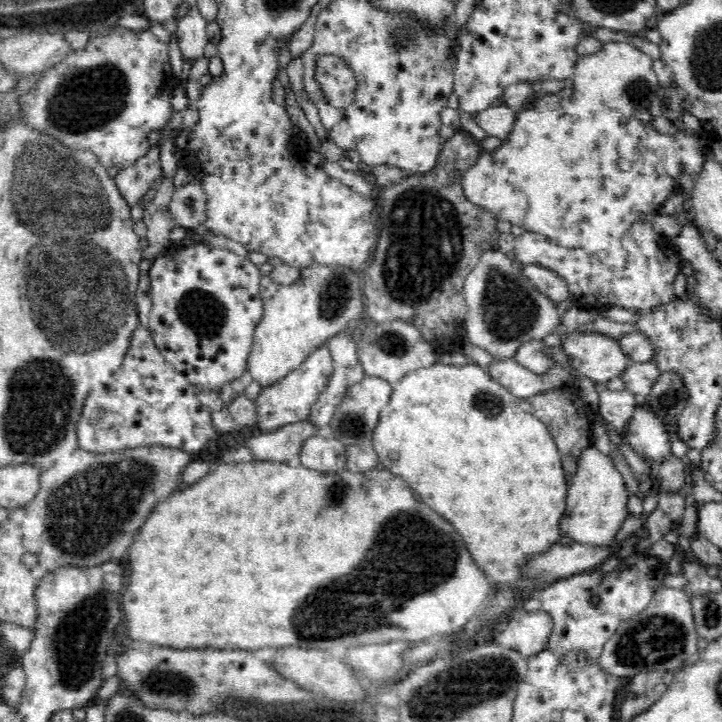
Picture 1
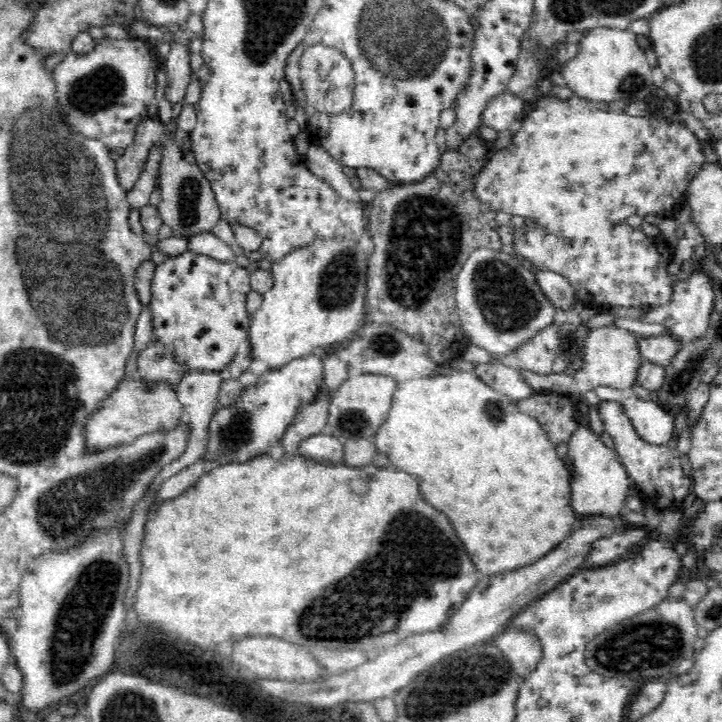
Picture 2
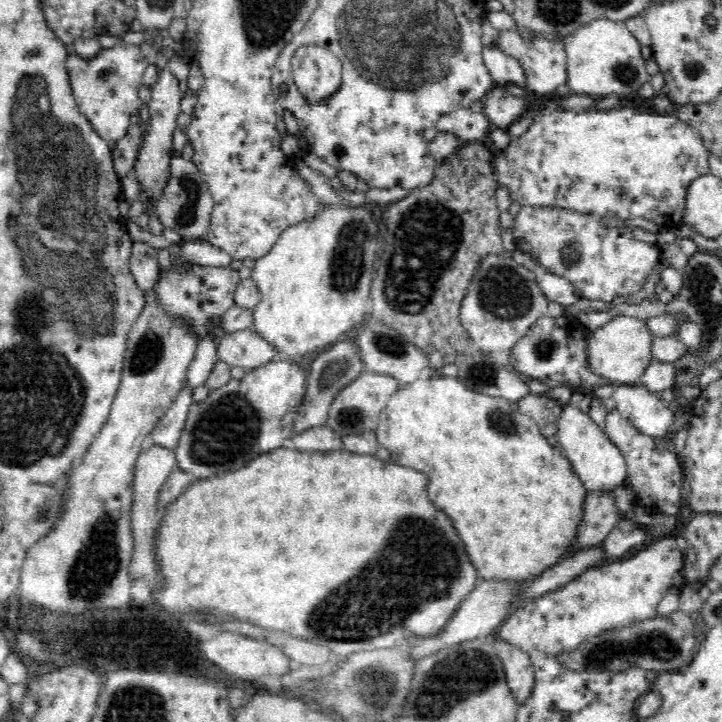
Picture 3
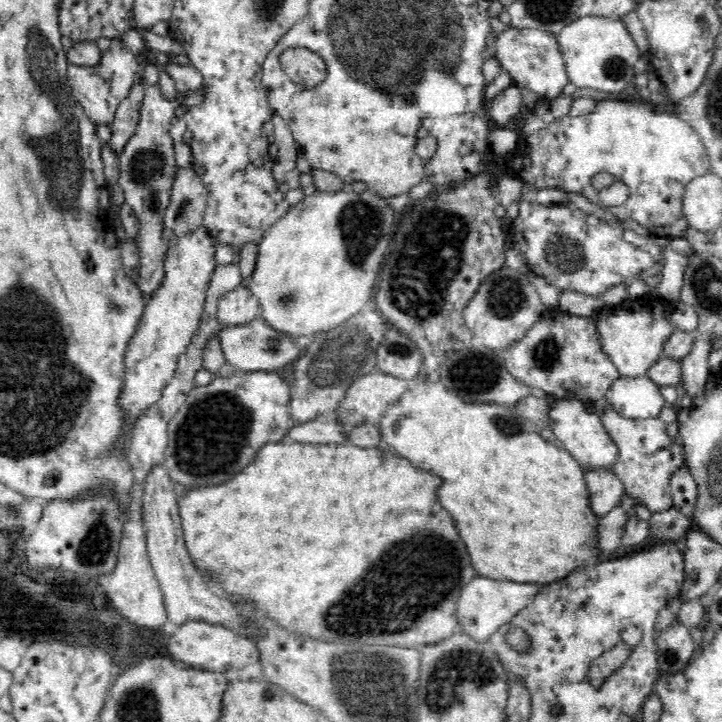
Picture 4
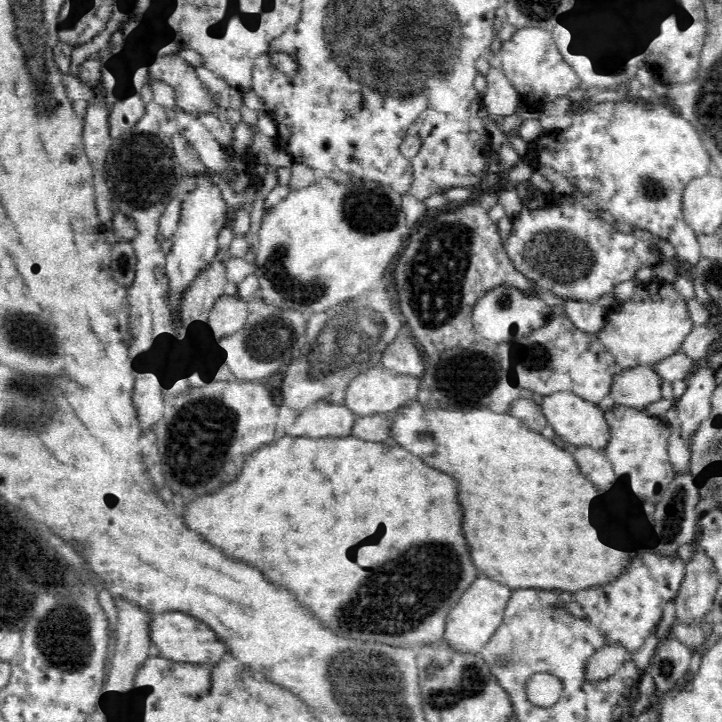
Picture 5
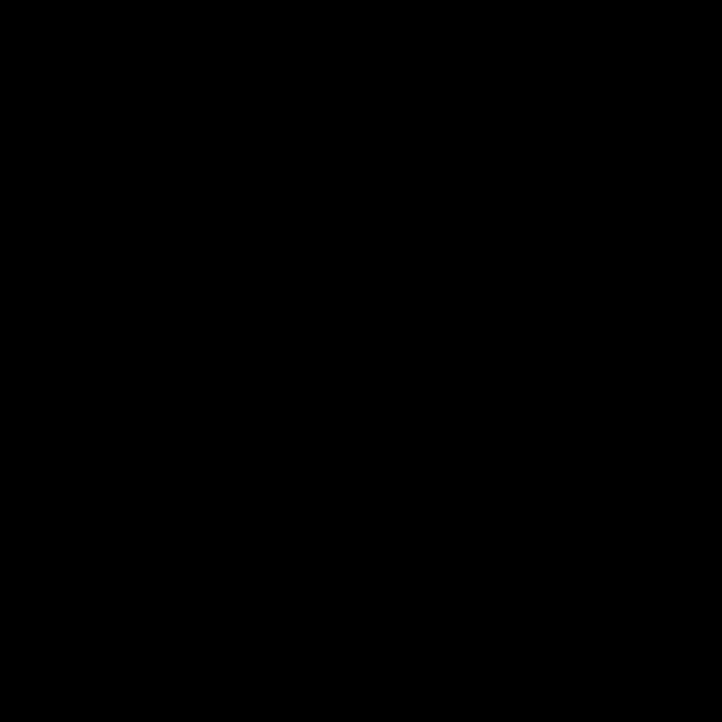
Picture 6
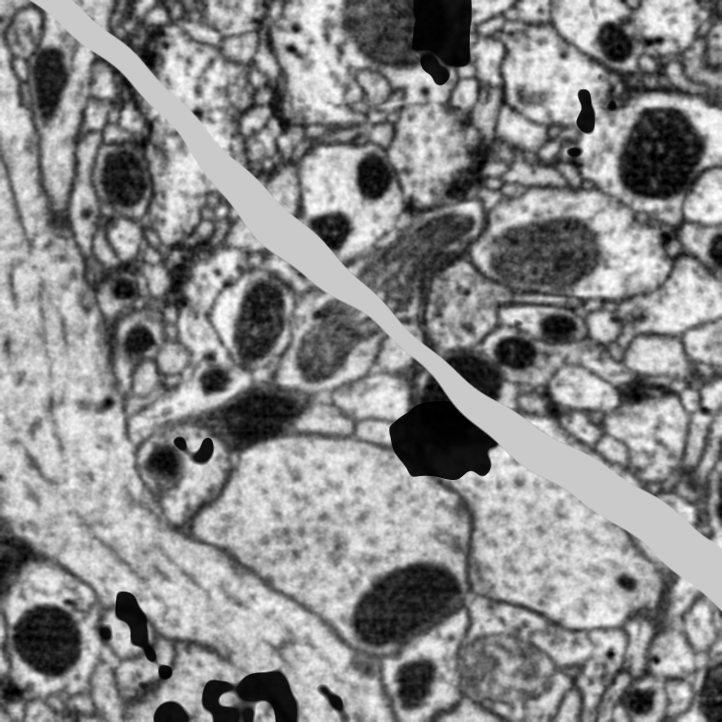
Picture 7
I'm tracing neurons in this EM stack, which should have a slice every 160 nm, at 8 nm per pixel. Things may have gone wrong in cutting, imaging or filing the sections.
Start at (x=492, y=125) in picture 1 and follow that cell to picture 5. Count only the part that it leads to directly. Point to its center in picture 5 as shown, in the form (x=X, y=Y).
(x=500, y=99)

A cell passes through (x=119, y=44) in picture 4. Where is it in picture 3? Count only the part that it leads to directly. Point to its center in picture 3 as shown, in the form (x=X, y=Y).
(x=106, y=88)

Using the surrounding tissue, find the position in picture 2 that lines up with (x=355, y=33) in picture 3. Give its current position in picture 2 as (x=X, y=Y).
(x=355, y=33)

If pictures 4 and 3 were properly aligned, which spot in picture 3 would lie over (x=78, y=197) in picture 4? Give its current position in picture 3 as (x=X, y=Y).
(x=78, y=197)

